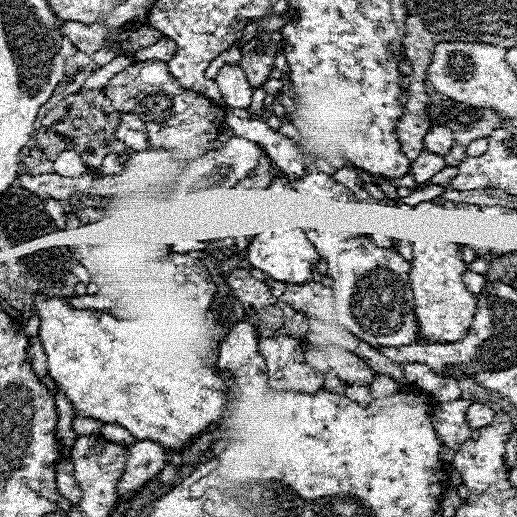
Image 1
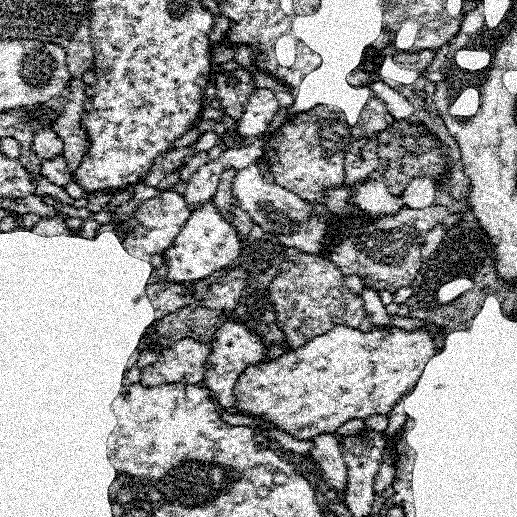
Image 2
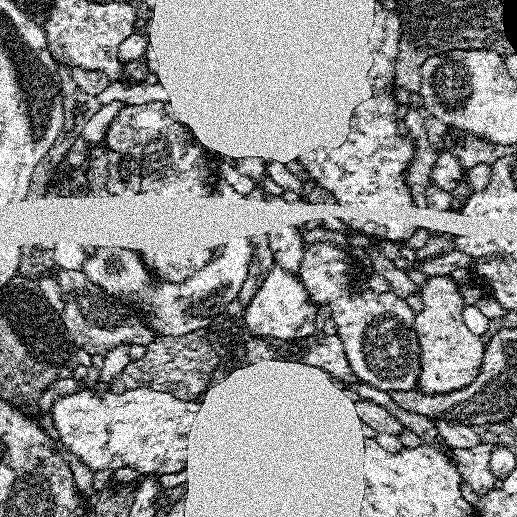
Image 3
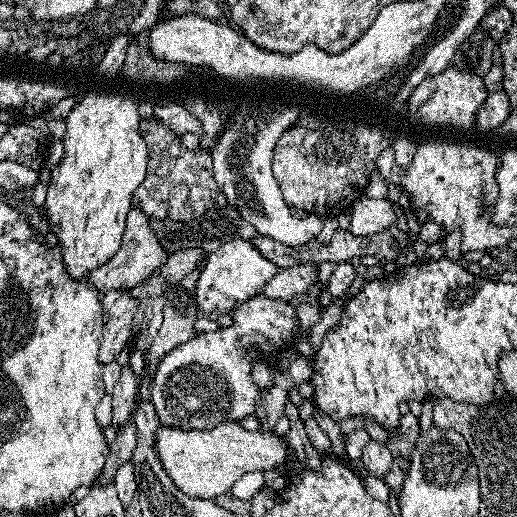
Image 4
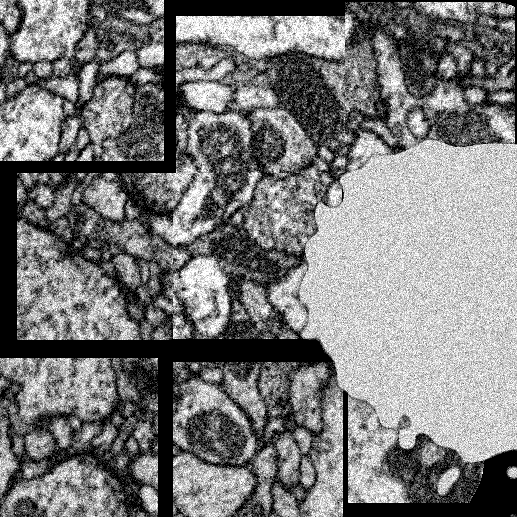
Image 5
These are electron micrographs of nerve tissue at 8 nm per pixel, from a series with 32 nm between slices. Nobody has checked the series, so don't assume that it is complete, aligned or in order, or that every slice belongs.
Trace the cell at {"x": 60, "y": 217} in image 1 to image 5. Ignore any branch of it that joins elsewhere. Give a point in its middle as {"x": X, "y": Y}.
{"x": 246, "y": 97}

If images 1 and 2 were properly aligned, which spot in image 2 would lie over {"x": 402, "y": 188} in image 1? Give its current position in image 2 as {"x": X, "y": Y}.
{"x": 82, "y": 198}

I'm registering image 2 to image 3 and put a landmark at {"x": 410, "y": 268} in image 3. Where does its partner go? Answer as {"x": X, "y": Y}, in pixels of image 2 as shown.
{"x": 78, "y": 217}

